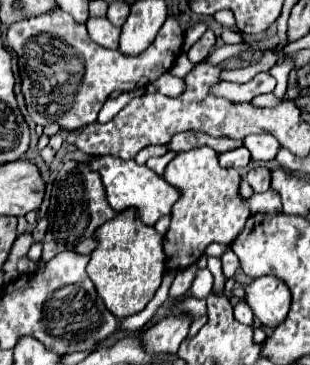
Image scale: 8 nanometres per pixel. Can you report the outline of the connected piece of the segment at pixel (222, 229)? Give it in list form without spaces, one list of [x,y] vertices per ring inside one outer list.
[[[196,147],[190,151],[178,153],[166,167],[164,179],[178,187],[180,199],[172,207],[172,223],[168,233],[164,235],[164,253],[166,253],[166,267],[170,271],[182,271],[194,265],[206,251],[210,243],[230,245],[244,223],[254,213],[278,213],[282,211],[280,195],[268,189],[264,195],[252,195],[252,199],[244,201],[238,193],[240,175],[236,169],[220,167],[218,153],[212,147]]]

